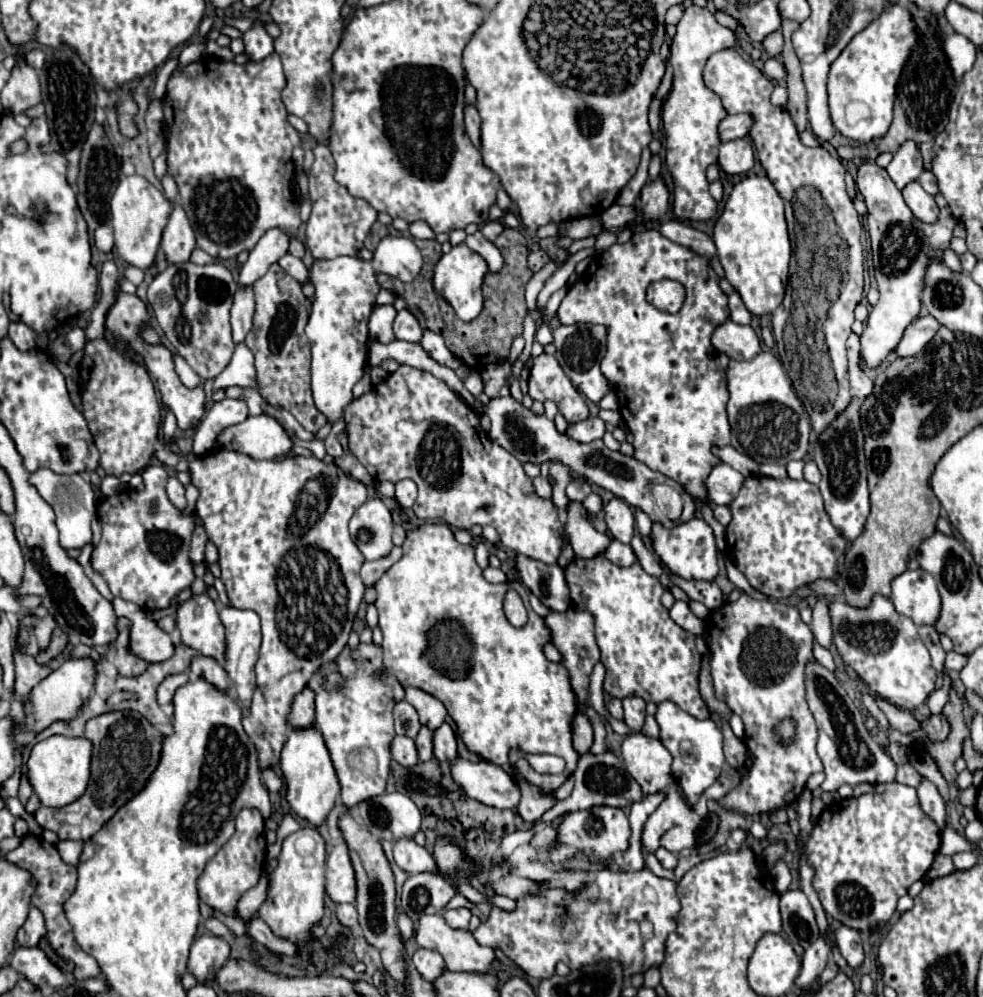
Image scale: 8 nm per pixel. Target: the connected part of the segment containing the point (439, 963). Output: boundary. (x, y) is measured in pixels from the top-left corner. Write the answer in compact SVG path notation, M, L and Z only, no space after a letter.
M417 949L411 957L411 965L421 973L425 981L433 981L445 969L443 957L439 957L439 953L429 949Z

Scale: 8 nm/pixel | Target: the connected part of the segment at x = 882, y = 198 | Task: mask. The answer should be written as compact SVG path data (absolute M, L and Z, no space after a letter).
M871 161L857 169L855 183L867 205L867 227L873 245L873 265L879 289L879 301L869 313L867 327L861 333L861 357L867 367L877 367L895 349L905 327L917 319L927 267L933 259L941 259L939 255L951 247L951 233L957 221L953 219L949 207L943 207L939 219L931 225L919 221L903 201L901 191L889 179L887 171Z

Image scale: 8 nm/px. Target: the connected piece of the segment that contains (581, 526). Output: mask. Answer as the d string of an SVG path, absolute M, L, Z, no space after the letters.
M569 503L565 531L571 537L573 551L577 557L595 557L595 553L603 553L607 541L611 541L605 533L599 533L593 527L587 517L587 509L581 503Z

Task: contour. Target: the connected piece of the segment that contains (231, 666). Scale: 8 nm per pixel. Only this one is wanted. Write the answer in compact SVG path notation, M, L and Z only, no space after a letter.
M223 607L221 621L225 625L225 671L229 679L233 681L233 689L237 699L247 707L251 701L251 693L255 687L255 663L259 659L259 647L261 647L261 627L259 627L259 615L251 609L235 609L235 607Z

